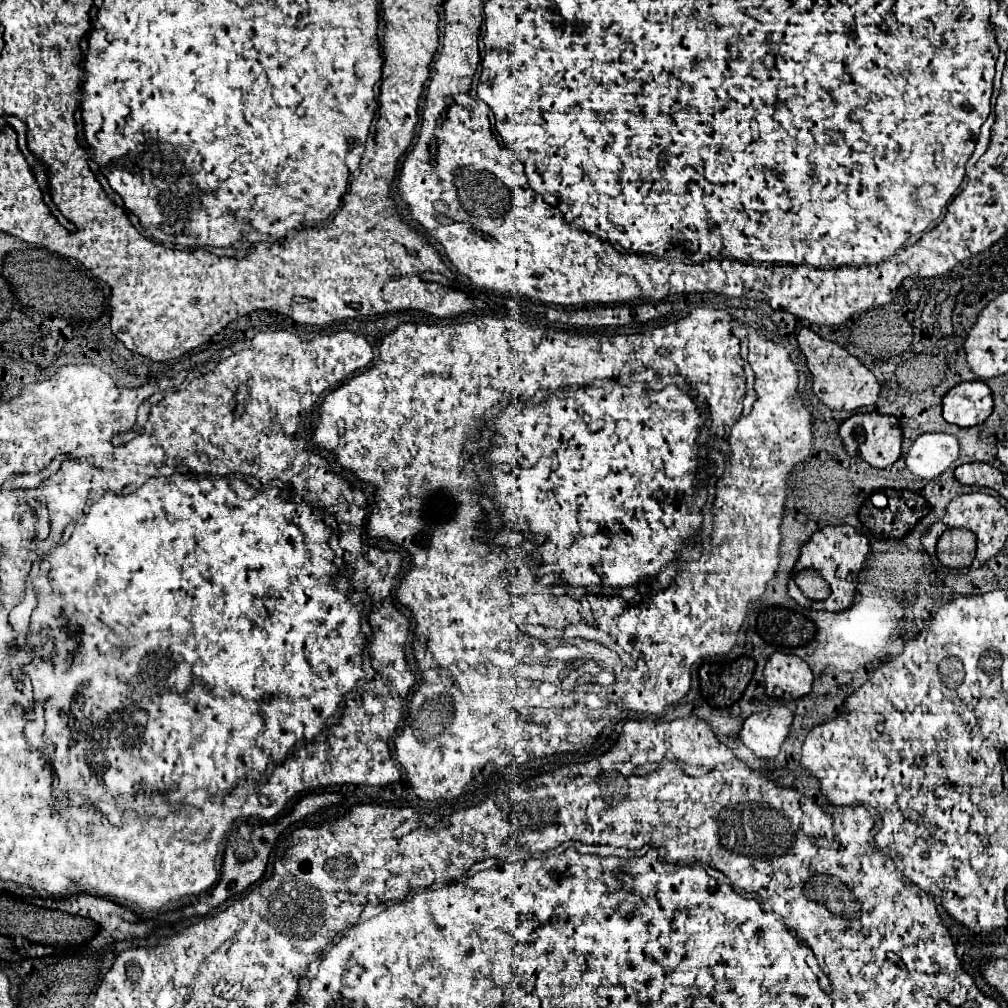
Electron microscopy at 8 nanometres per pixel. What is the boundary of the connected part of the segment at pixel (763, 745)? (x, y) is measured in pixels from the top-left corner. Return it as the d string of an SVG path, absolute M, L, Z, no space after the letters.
M772 707L768 711L752 713L746 717L738 739L760 759L772 759L780 753L780 747L790 731L792 711L786 707Z

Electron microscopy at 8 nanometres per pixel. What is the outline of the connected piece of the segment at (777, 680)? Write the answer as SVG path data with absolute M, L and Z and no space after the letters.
M772 653L764 665L764 691L770 699L792 701L812 687L812 671L806 661L788 653Z

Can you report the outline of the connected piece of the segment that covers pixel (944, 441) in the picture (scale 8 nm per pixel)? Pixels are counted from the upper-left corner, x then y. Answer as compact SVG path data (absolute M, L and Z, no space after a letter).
M924 433L910 445L906 469L910 469L916 477L934 479L944 473L944 469L950 467L958 455L956 437L946 433Z

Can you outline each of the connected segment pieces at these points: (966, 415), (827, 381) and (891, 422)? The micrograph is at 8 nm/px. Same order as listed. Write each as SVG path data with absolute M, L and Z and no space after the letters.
M982 381L958 383L942 399L942 415L948 423L974 427L992 413L992 393Z
M808 327L796 329L796 341L800 351L806 357L806 365L812 373L812 391L818 395L818 399L828 407L828 409L844 409L844 411L856 411L866 405L874 405L878 395L880 395L880 385L876 377L848 351L838 347L832 341L826 341L818 337L814 331Z
M856 413L840 423L838 435L842 439L842 445L848 455L864 459L868 465L884 469L892 465L900 457L900 445L902 445L902 429L898 419L892 415L880 415L880 413Z

